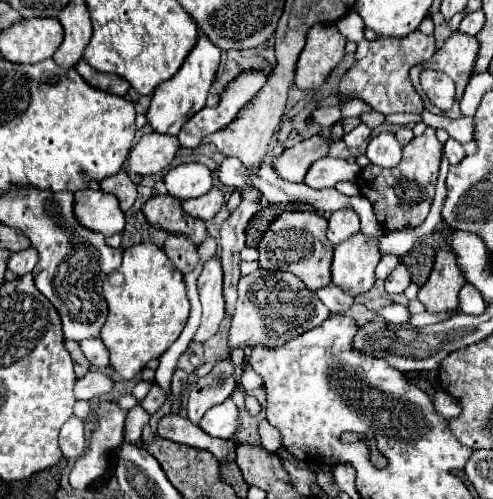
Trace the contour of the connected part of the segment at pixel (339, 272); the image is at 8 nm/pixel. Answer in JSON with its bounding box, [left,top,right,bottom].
[332,231,380,295]

